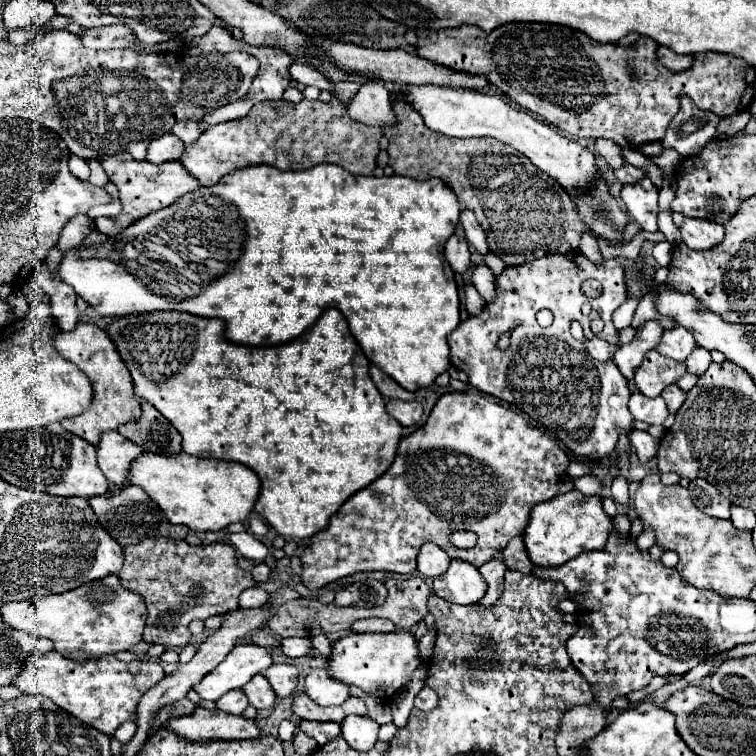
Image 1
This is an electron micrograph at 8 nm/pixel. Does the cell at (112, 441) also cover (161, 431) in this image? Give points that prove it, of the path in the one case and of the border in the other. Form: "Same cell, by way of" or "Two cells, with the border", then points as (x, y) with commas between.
Two cells, with the border (118, 430), (118, 433), (121, 433), (130, 441), (136, 443), (136, 445), (139, 445), (142, 448), (143, 452)

